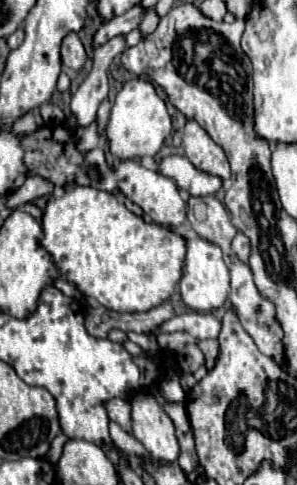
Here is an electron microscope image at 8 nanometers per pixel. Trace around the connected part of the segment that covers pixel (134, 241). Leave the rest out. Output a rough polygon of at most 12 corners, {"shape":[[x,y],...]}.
{"shape":[[115,194],[51,196],[39,244],[83,296],[151,310],[185,240]]}

